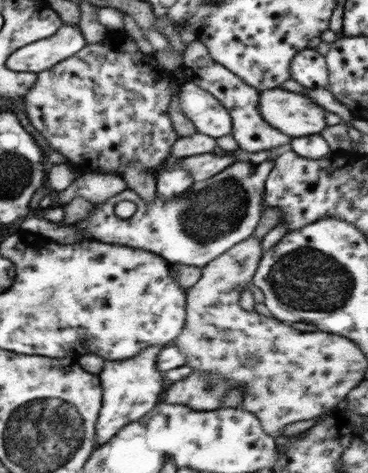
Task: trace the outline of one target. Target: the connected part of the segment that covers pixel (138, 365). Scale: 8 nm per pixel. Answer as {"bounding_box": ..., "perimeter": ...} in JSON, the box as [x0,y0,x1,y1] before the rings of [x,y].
{"bounding_box":[95,345,164,445],"perimeter":[[[152,345],[128,359],[128,363],[116,363],[116,361],[105,360],[104,371],[99,373],[100,383],[102,383],[103,396],[102,405],[99,411],[98,420],[95,427],[95,441],[98,445],[111,442],[112,438],[123,430],[128,423],[136,422],[155,409],[154,405],[162,400],[162,391],[164,391],[164,372],[157,369],[157,357],[164,345]]]}

